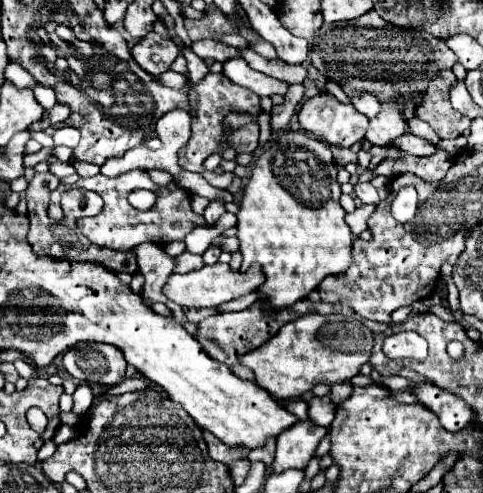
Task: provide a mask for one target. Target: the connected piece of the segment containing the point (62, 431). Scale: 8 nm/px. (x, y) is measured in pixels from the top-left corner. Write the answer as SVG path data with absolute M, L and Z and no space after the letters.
M60 425L60 429L56 429L56 435L54 435L54 441L56 445L62 445L62 443L68 443L76 437L76 427L70 427L70 425Z

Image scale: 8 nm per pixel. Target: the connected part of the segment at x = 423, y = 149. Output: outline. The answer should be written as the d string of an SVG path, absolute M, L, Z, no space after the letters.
M406 133L402 135L396 145L404 151L404 153L410 153L410 155L434 155L438 151L438 147L422 137L416 137L412 133Z

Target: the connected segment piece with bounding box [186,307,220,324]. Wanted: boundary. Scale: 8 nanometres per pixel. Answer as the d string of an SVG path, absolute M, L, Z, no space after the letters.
M214 307L214 308L201 308L196 311L188 311L186 315L188 315L189 322L197 324L211 315L216 315L216 313L220 313L220 311L218 311L218 309Z

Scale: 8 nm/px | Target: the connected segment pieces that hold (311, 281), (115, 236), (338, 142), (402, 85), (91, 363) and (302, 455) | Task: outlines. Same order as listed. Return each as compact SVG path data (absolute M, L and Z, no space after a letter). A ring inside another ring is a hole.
M280 131L272 135L270 147L266 151L258 153L258 159L250 171L250 179L244 185L242 199L238 203L238 241L240 241L240 253L244 257L240 271L246 271L252 263L260 263L266 275L266 283L258 289L258 293L268 295L266 303L282 309L298 299L308 297L318 283L332 275L342 273L350 265L352 257L352 231L344 221L344 209L340 205L340 185L336 181L336 163L332 157L330 147L314 139L302 131Z
M132 169L116 179L110 179L104 175L80 179L72 187L84 187L84 189L96 191L104 199L104 209L98 215L82 217L76 221L76 225L84 233L84 237L98 247L108 247L108 249L116 249L116 251L130 251L132 247L146 243L146 241L156 243L156 245L166 245L170 241L184 239L186 233L190 233L196 225L204 225L202 215L192 213L190 195L182 187L178 187L176 183L170 183L168 187L162 189L156 183L152 183L148 173L142 169ZM134 189L150 189L150 191L158 193L158 199L150 211L138 211L128 203L128 195Z
M320 93L306 99L298 113L300 125L316 137L328 139L328 145L352 147L364 139L368 117L358 113L350 103L340 103L330 93Z
M376 11L364 15L362 27L358 25L358 21L336 25L324 23L320 27L320 33L312 37L310 59L322 75L340 83L346 95L372 93L380 101L386 101L388 97L412 95L416 91L424 93L426 83L434 73L448 67L452 69L454 63L458 63L454 61L454 53L442 39L436 39L424 31L388 25Z
M78 343L64 353L64 369L84 383L116 385L124 379L124 355L108 343Z
M298 421L288 427L278 437L276 459L272 463L272 471L280 473L284 469L306 469L312 453L316 451L320 439L326 435L326 427L316 425L314 421Z

